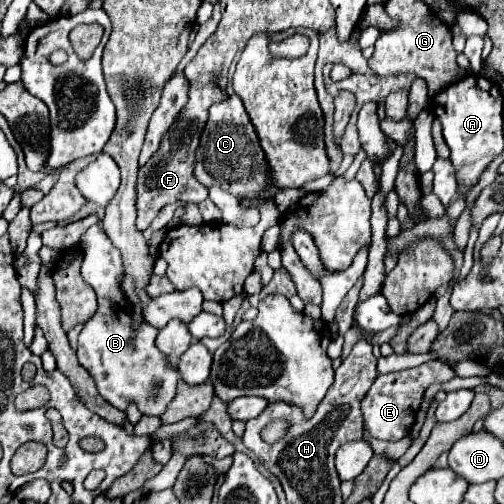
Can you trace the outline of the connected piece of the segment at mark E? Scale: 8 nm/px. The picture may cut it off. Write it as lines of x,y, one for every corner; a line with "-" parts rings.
439,360
421,364
421,366
411,368
411,370
379,374
377,380
373,382
371,390
367,392
367,396
361,402
365,428
369,430
371,436
375,436
379,440
401,440
401,438
405,438
409,434
413,422
415,422
415,414
421,406
425,388
433,382
449,382
451,378
455,378
453,370

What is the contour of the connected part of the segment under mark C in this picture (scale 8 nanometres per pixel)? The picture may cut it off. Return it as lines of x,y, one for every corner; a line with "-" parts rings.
229,96
229,100
211,106
209,122
205,126
205,134
201,138
201,146
197,148
195,162
195,178
203,186
219,186
221,190
241,198
251,192
259,192
269,182
269,168
265,166
265,156
257,140
257,132
243,108
239,96

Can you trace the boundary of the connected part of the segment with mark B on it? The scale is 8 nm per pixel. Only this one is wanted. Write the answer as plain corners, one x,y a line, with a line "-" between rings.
101,224
91,226
83,238
81,238
81,250
85,254
83,266
81,266
81,274
85,278
87,284
93,286
95,294
97,294
97,312
85,322
83,330
78,337
77,358
79,364
91,374
91,378
95,380
95,386
99,390
99,394
117,410
127,410
129,404
135,404
143,416
163,416
163,412
167,410
167,406
171,404
171,400
175,398
175,390
177,390
177,382
179,382
179,370
169,362
169,356
161,354
155,348
155,336
157,336
157,328
149,326
147,322
141,322
139,328
133,328
133,308
127,300
127,296
121,290
121,276
125,274
123,268
123,258
121,252
109,242
105,230
101,230

